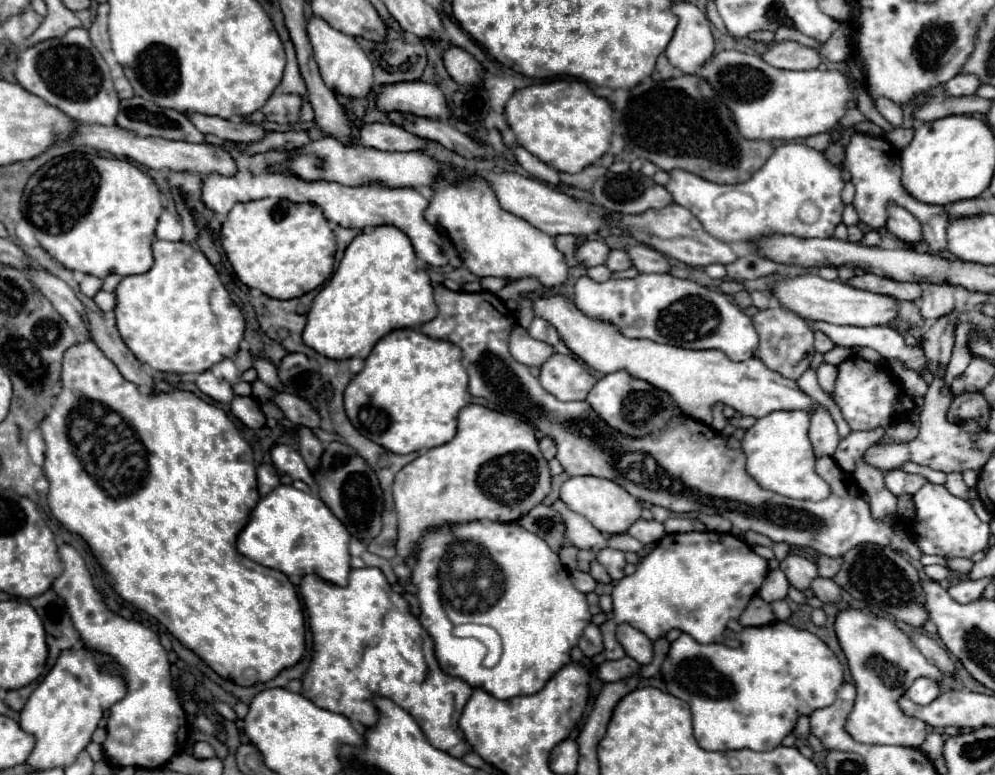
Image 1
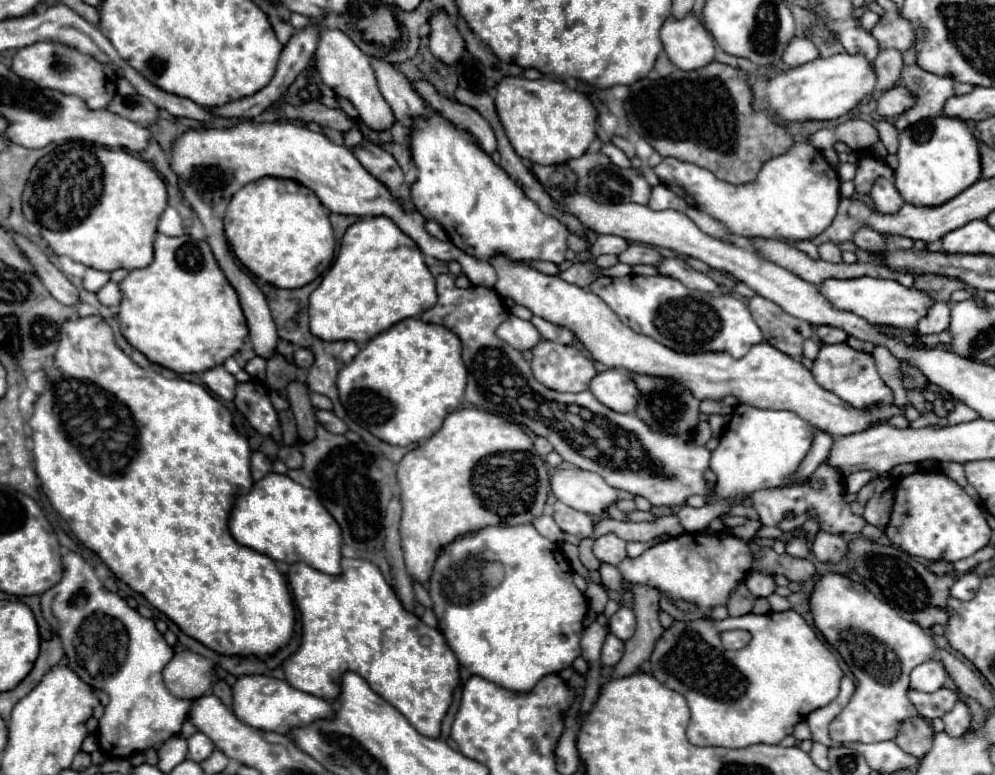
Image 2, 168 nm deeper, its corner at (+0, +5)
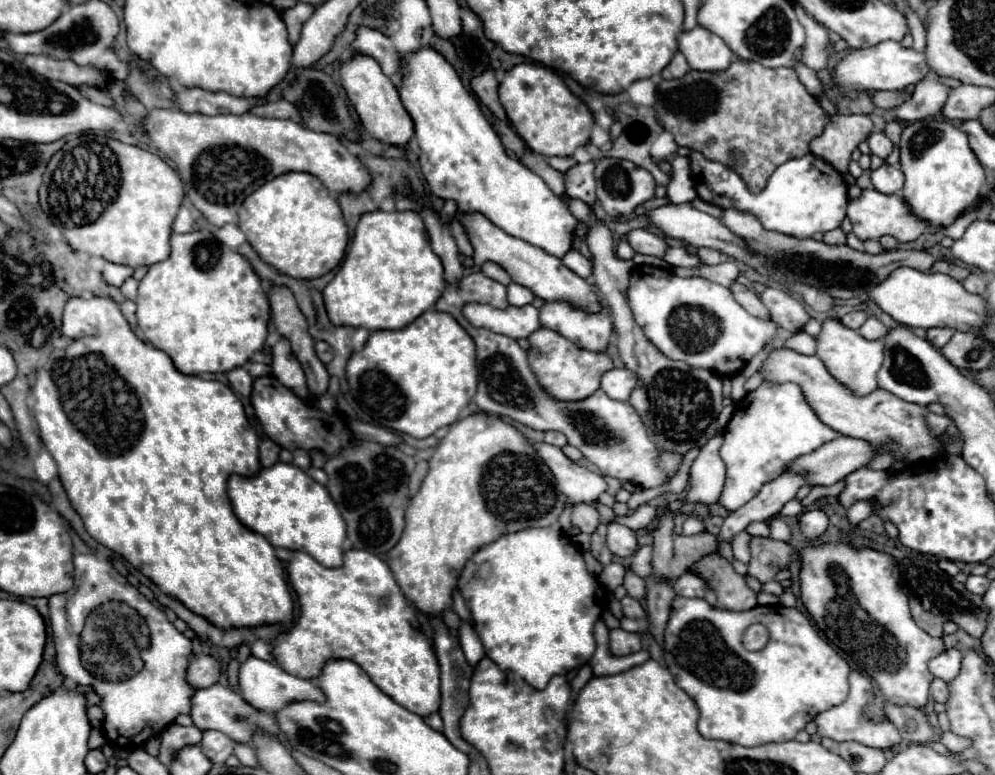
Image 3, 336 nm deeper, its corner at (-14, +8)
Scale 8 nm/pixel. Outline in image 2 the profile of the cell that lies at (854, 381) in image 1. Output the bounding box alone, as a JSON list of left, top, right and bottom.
[813,344,893,410]

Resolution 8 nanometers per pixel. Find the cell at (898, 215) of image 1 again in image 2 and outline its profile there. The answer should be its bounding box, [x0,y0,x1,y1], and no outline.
[871,178,905,214]

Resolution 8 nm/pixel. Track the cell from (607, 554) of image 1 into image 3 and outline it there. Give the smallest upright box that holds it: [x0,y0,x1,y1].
[607,523,637,557]

